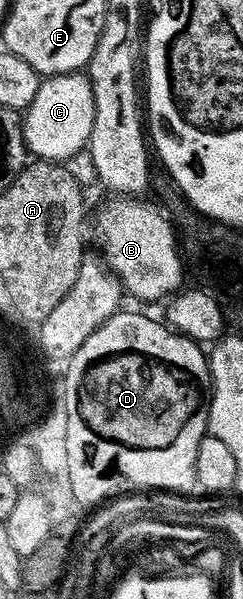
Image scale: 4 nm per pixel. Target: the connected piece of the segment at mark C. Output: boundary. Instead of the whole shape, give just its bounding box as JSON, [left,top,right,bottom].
[23,74,95,162]

